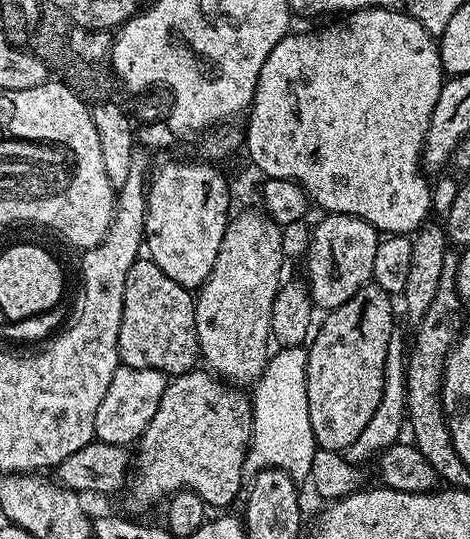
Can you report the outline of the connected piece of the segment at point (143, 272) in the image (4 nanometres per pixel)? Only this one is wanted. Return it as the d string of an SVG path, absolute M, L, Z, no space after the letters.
M148 257L137 258L135 265L131 265L131 269L127 273L127 285L123 293L123 317L119 325L118 360L127 367L134 367L135 369L155 369L156 371L162 371L166 377L176 377L194 370L194 368L198 366L200 354L201 346L197 340L197 330L195 329L195 299L191 294L190 288L181 287L175 281L171 281L171 277L167 277L167 273L163 273L163 269L159 269L159 265L155 265L152 259Z

